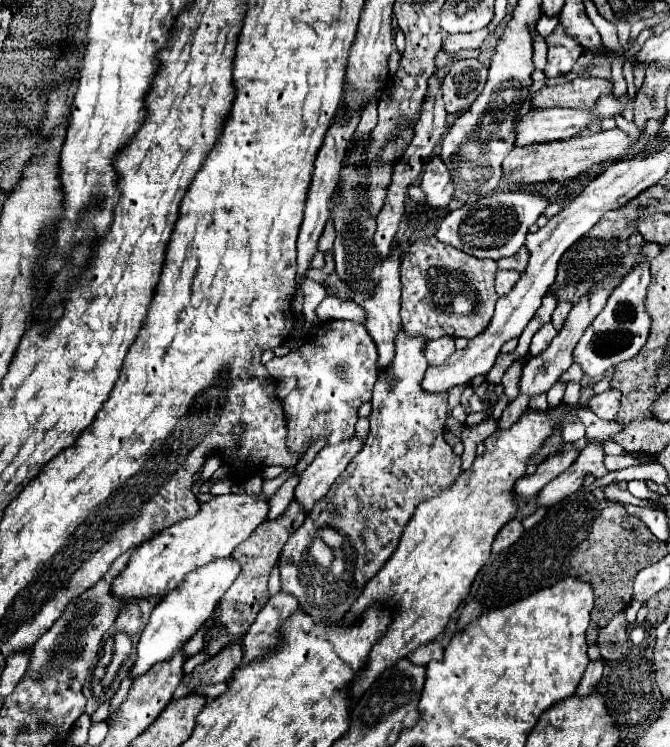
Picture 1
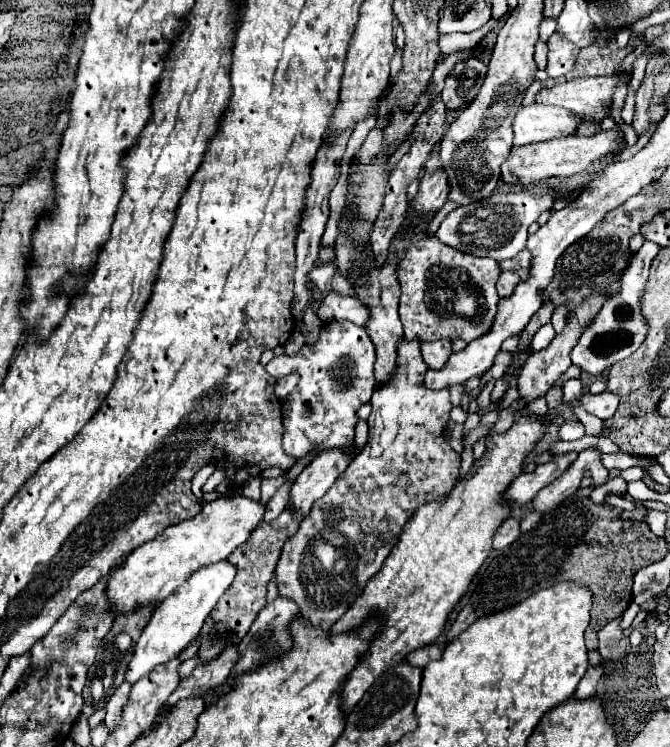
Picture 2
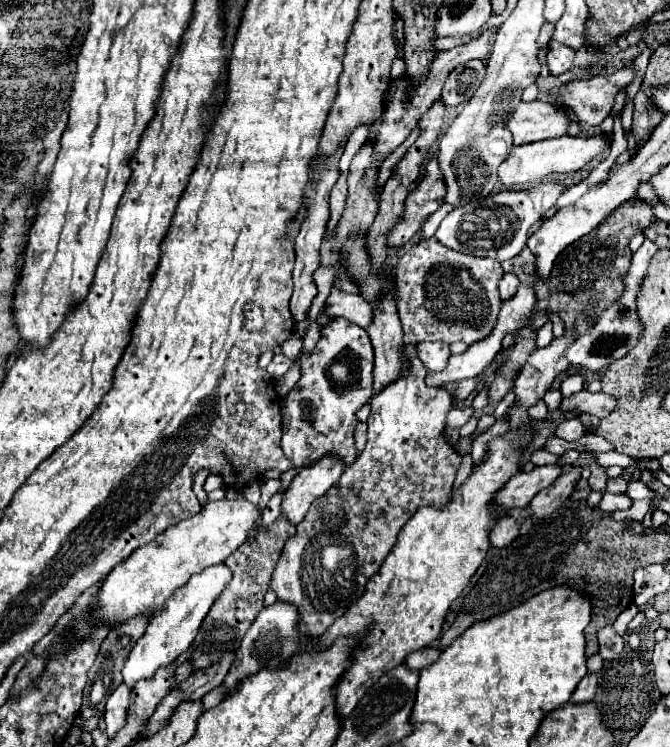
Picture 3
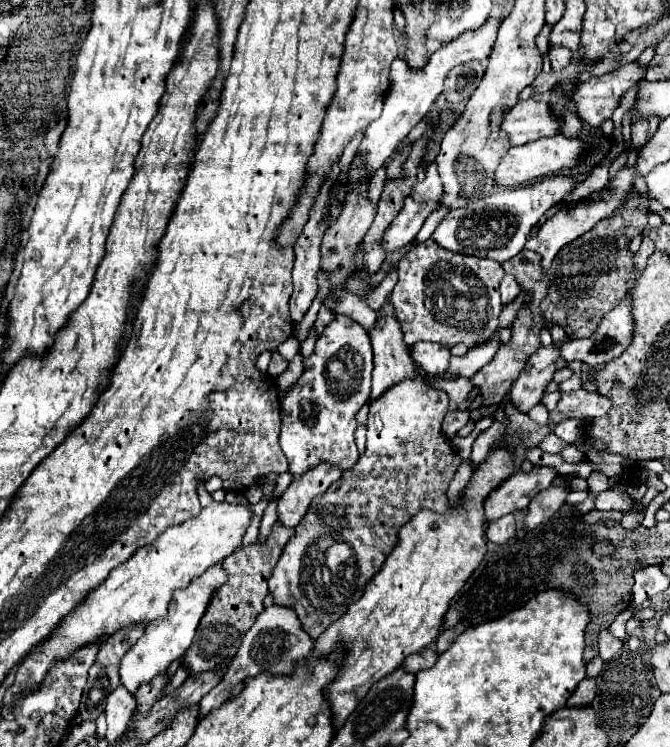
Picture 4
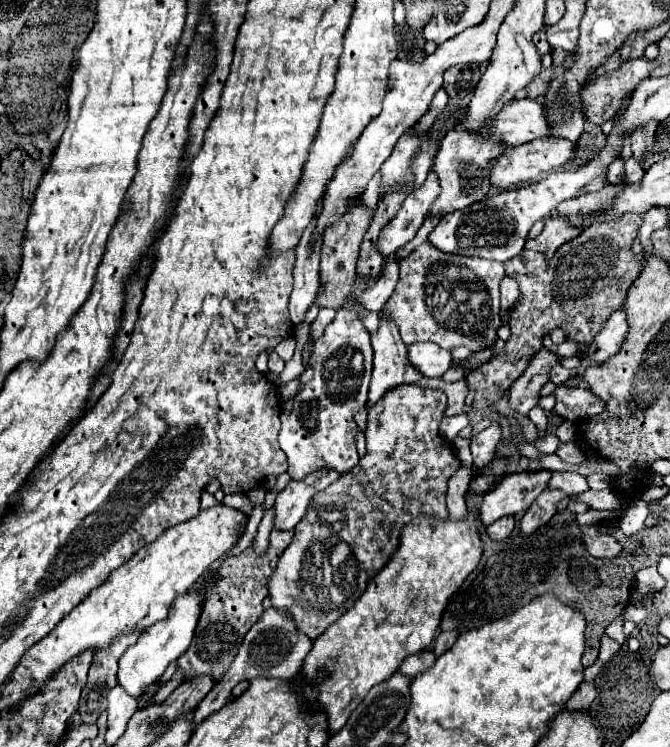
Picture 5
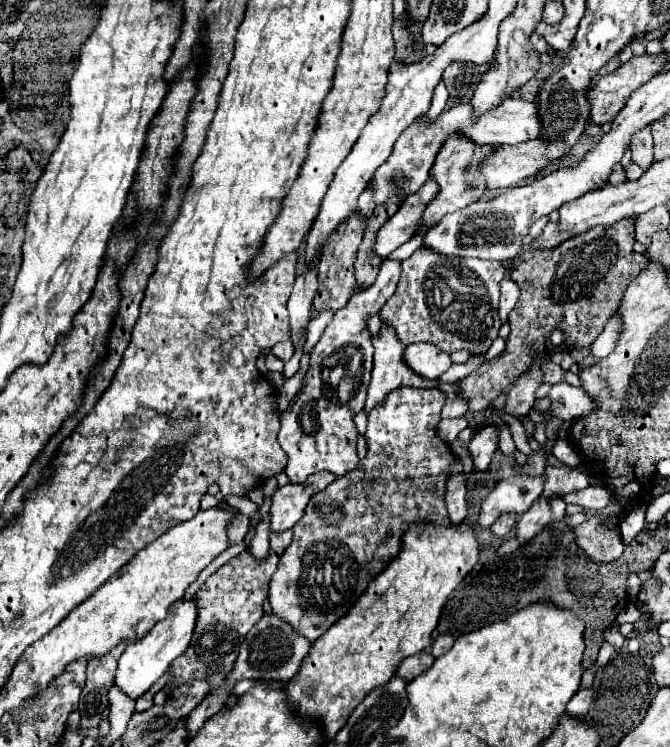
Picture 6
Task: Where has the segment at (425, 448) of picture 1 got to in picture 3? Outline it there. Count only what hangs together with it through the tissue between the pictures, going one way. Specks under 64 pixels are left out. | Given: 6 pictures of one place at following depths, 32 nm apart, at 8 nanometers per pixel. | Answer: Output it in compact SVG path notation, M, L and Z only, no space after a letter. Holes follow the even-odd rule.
M404 344L404 358L408 360L408 374L388 384L370 400L372 412L368 416L366 448L344 470L332 490L310 506L310 512L298 524L296 534L286 540L282 556L272 574L270 586L276 590L278 600L296 604L300 622L308 632L312 632L312 636L324 634L334 624L334 620L340 618L350 608L350 604L362 596L366 582L380 570L380 564L396 544L398 532L412 518L416 508L440 508L446 504L456 478L456 470L460 466L460 454L444 438L446 416L452 408L450 392L444 388L426 388L426 368L416 354L416 344Z

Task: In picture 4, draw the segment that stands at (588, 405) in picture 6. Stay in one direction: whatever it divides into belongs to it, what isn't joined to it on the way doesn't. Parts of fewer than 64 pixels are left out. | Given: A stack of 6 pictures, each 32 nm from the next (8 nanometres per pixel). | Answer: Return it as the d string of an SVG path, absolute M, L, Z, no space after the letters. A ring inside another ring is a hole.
M584 388L578 392L572 392L572 394L562 392L562 398L556 406L556 410L560 414L570 416L570 418L584 418L584 416L600 418L600 416L606 416L610 408L612 408L610 398L606 398L598 392L588 392Z

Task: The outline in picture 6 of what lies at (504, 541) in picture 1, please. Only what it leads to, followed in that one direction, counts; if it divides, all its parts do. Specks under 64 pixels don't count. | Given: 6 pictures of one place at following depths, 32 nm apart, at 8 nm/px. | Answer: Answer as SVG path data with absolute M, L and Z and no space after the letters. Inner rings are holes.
M504 514L490 526L490 532L498 538L504 538L514 528L514 524L516 524L516 514Z

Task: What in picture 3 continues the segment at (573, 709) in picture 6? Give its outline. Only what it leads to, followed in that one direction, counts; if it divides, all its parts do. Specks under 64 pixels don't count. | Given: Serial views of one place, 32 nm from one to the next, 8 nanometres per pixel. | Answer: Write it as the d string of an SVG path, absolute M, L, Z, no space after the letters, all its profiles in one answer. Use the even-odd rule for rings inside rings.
M588 672L588 674L580 680L578 690L572 694L570 702L576 702L576 704L580 704L580 702L590 702L590 700L594 698L598 678L600 678L600 672Z

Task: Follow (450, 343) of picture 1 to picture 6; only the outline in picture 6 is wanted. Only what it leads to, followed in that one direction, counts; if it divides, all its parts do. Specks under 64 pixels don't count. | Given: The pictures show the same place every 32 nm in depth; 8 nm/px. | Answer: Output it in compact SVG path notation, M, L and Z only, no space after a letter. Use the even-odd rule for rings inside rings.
M412 344L406 348L404 360L408 360L408 366L412 366L412 370L416 370L416 374L436 380L440 378L450 366L450 354L438 350L438 346L434 344Z

